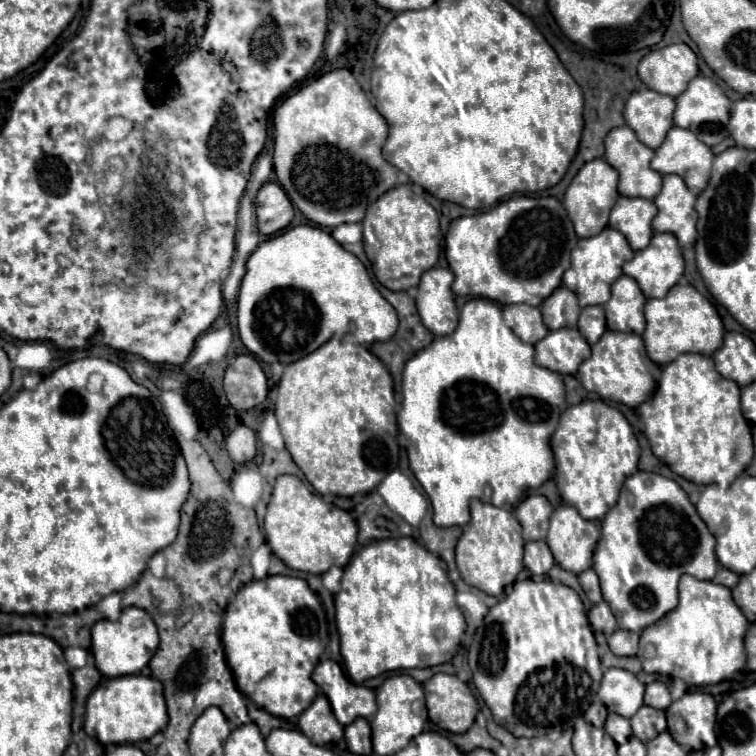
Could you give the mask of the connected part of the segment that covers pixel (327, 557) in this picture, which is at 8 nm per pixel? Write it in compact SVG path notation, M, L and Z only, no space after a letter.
M295 475L277 477L263 527L267 545L287 567L315 575L321 575L331 567L343 569L357 545L357 523L353 517L327 503L321 495L309 491Z

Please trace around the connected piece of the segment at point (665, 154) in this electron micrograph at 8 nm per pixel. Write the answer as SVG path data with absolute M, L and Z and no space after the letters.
M671 127L663 145L655 151L651 167L661 173L675 173L693 189L693 193L703 191L713 165L711 149L701 143L693 133L681 127Z

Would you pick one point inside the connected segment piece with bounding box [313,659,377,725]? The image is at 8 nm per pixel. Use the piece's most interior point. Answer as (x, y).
(348, 700)

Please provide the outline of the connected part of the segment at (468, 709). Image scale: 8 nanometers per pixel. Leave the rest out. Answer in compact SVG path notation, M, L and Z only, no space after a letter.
M437 673L423 683L429 719L445 731L465 733L477 715L477 701L467 683L455 675Z

